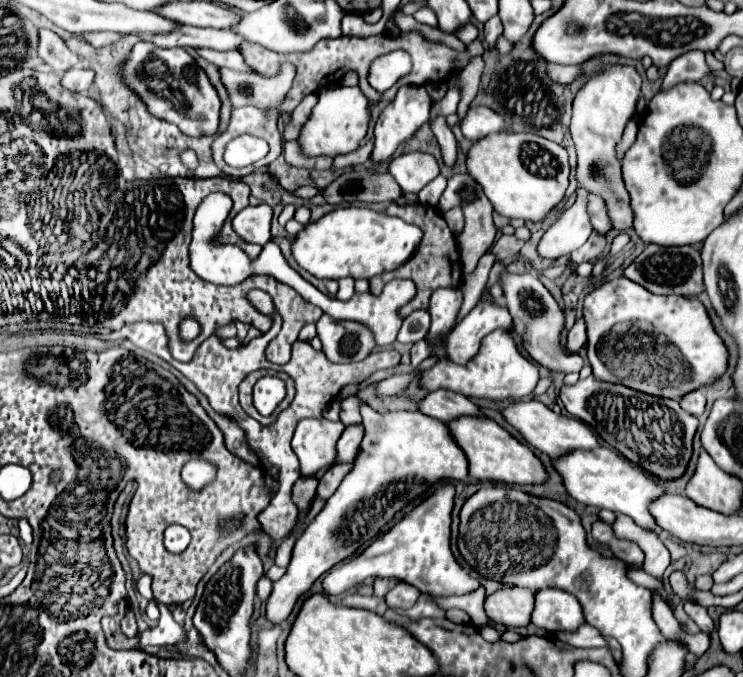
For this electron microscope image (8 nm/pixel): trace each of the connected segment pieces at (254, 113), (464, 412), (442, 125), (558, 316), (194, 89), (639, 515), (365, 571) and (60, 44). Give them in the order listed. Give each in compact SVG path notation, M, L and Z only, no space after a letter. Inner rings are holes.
M254 106L235 108L232 112L230 128L224 134L220 134L214 142L214 162L216 162L216 166L226 176L242 178L242 176L254 172L256 168L264 168L270 162L274 162L282 154L282 138L280 138L280 132L276 128L276 120L278 120L278 116L264 116L262 110ZM242 134L262 136L270 144L270 152L268 152L266 158L262 158L262 160L258 160L258 162L254 162L246 168L232 168L224 162L224 150L226 150L226 144L230 140L234 140L236 136L242 136Z
M434 390L420 402L420 412L426 416L438 418L442 422L452 422L460 416L484 416L482 410L464 394L452 392L452 390Z
M436 116L436 118L432 118L430 128L432 128L432 132L434 132L434 136L436 136L436 140L438 140L440 148L442 148L444 162L446 162L448 166L452 166L454 160L456 160L456 138L454 138L454 134L452 134L448 122L446 122L446 116Z
M502 274L504 282L504 296L508 310L514 320L514 336L518 344L528 352L528 356L544 366L550 372L580 372L584 360L578 354L570 354L562 348L560 344L561 332L564 328L566 318L564 310L558 306L554 296L548 292L548 288L540 282L538 276L534 274Z
M138 42L124 66L126 84L132 86L148 110L174 122L184 134L214 134L220 124L220 96L210 84L206 72L184 48L156 48L152 42Z
M602 446L596 450L576 450L552 460L552 464L562 474L568 494L578 502L626 514L642 528L650 528L654 532L660 530L656 528L656 522L648 512L648 504L656 500L656 496L664 496L666 488L660 484L660 480L644 472L644 468L640 468L638 464L632 464L630 460L620 456L614 448Z
M440 482L434 492L412 508L400 522L396 522L386 534L376 538L360 556L354 556L340 566L334 566L324 578L324 592L338 596L364 578L398 578L410 586L416 586L422 594L432 596L462 596L480 586L480 582L468 576L450 552L450 512L454 504L454 484Z
M40 28L38 30L38 56L44 60L46 66L50 66L54 72L66 72L76 64L76 54L68 50L64 40L54 34L52 30Z

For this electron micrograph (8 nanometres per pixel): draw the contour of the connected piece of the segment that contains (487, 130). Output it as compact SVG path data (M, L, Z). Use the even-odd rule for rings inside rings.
M486 106L470 108L466 118L460 122L460 128L462 128L462 134L472 142L480 140L492 132L506 132L508 130L508 126L504 124L504 118Z

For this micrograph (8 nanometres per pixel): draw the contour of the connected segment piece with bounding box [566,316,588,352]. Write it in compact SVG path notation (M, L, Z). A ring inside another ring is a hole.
M580 316L578 320L576 320L576 324L572 326L572 330L568 332L568 350L570 352L578 352L580 350L580 346L586 342L586 324L584 324L584 318Z

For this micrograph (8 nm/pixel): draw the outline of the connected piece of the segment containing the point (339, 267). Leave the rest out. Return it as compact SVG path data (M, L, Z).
M348 206L348 208L336 208L330 214L326 214L324 218L320 218L314 224L306 224L304 230L294 238L292 242L292 254L296 258L296 262L308 270L312 276L316 278L330 278L330 280L340 280L346 276L352 278L372 278L378 276L382 272L390 272L400 268L400 264L406 264L408 258L412 258L412 252L416 252L416 248L420 246L422 240L422 232L418 226L406 224L400 218L392 218L388 214L370 210L370 208L356 208L356 206Z

